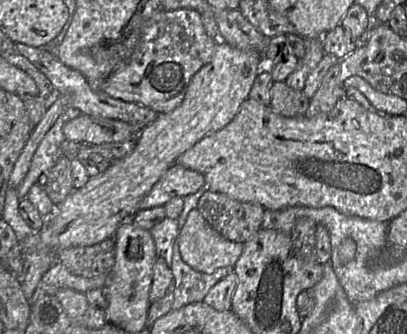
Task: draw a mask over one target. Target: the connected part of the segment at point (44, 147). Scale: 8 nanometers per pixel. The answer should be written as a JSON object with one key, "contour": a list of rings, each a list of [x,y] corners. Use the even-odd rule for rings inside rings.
{"contour":[[[66,110],[39,143],[26,176],[16,188],[20,199],[26,198],[30,188],[38,183],[42,176],[63,156],[61,145],[66,140],[63,134],[63,126],[67,118]]]}

